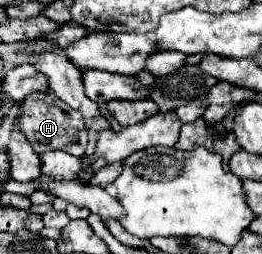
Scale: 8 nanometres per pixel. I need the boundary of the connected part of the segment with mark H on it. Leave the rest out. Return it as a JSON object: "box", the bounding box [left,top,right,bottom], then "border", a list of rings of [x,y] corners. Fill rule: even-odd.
{"box":[19,91,87,157],"border":[[[51,91],[49,93],[35,93],[29,95],[23,103],[23,117],[19,117],[19,129],[25,133],[27,141],[37,153],[47,153],[47,151],[67,151],[75,157],[85,155],[87,147],[87,127],[83,125],[81,113],[65,105],[65,101],[59,101]]]}

